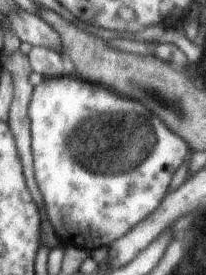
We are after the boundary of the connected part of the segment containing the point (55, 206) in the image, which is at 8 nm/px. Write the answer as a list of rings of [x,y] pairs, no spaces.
[[[70,71],[60,77],[45,78],[38,85],[33,86],[26,115],[28,115],[31,139],[30,149],[34,181],[36,181],[36,187],[40,191],[40,195],[42,195],[48,221],[50,221],[50,225],[52,225],[52,229],[54,229],[54,233],[56,233],[56,237],[58,237],[63,247],[72,246],[90,252],[102,245],[109,247],[119,237],[126,235],[126,231],[130,232],[136,223],[142,221],[144,217],[150,216],[152,211],[156,209],[156,205],[160,203],[160,199],[166,193],[166,187],[168,187],[174,171],[180,167],[184,157],[188,157],[187,142],[179,134],[172,131],[166,123],[160,121],[160,118],[143,106],[140,101],[132,100],[131,97],[122,97],[120,93],[114,93],[112,89],[106,89],[103,85],[82,80],[80,76]]]

